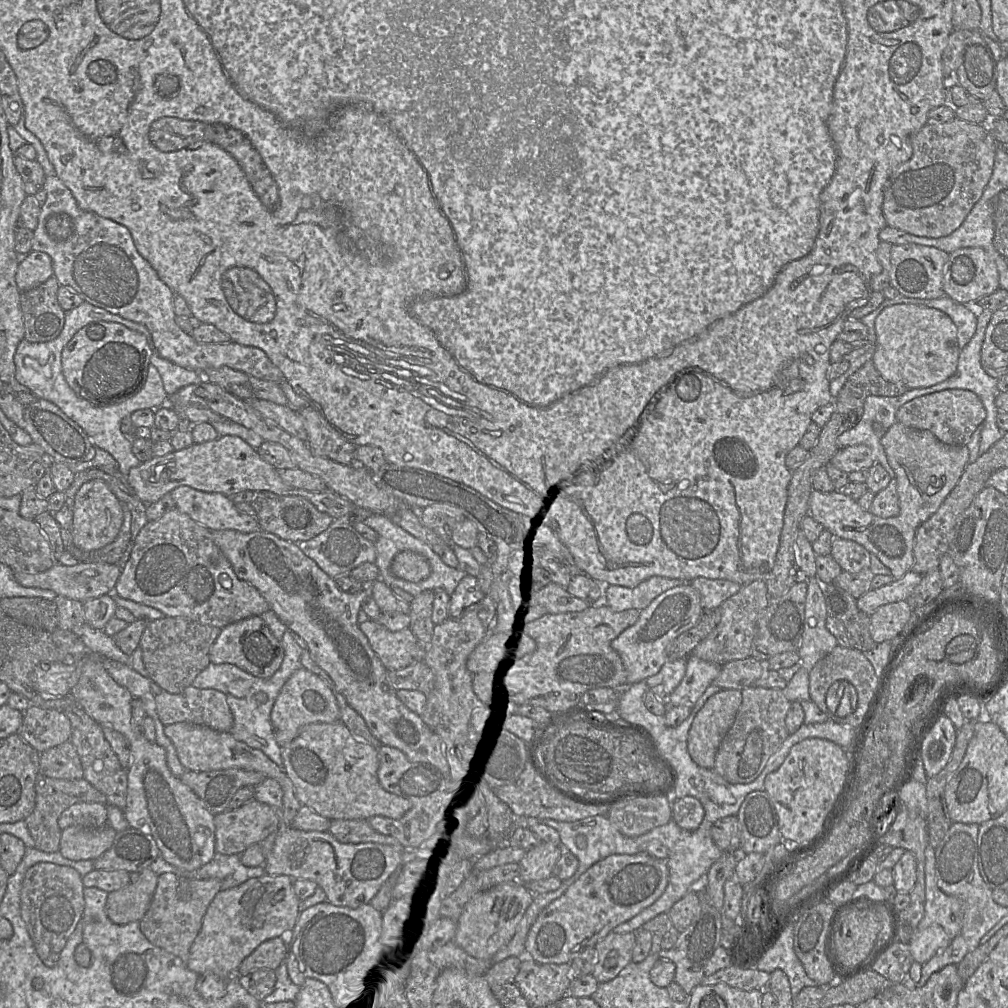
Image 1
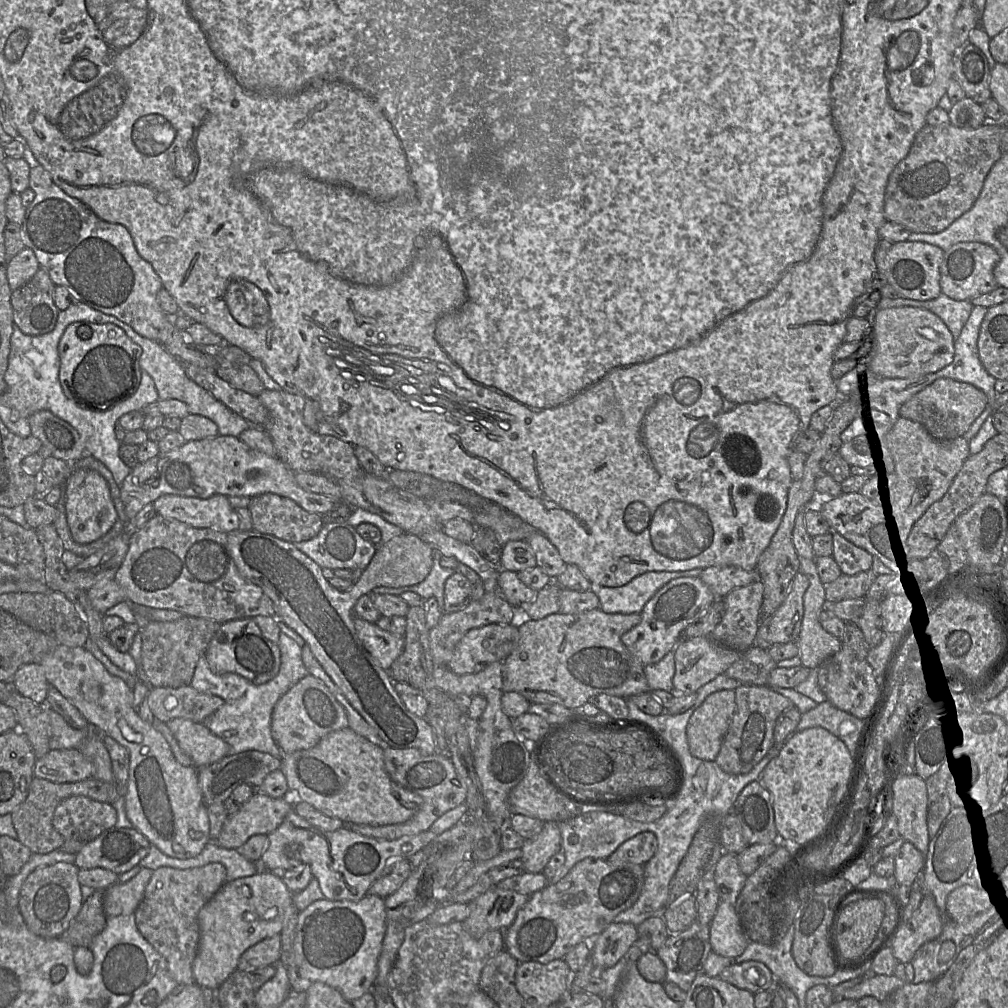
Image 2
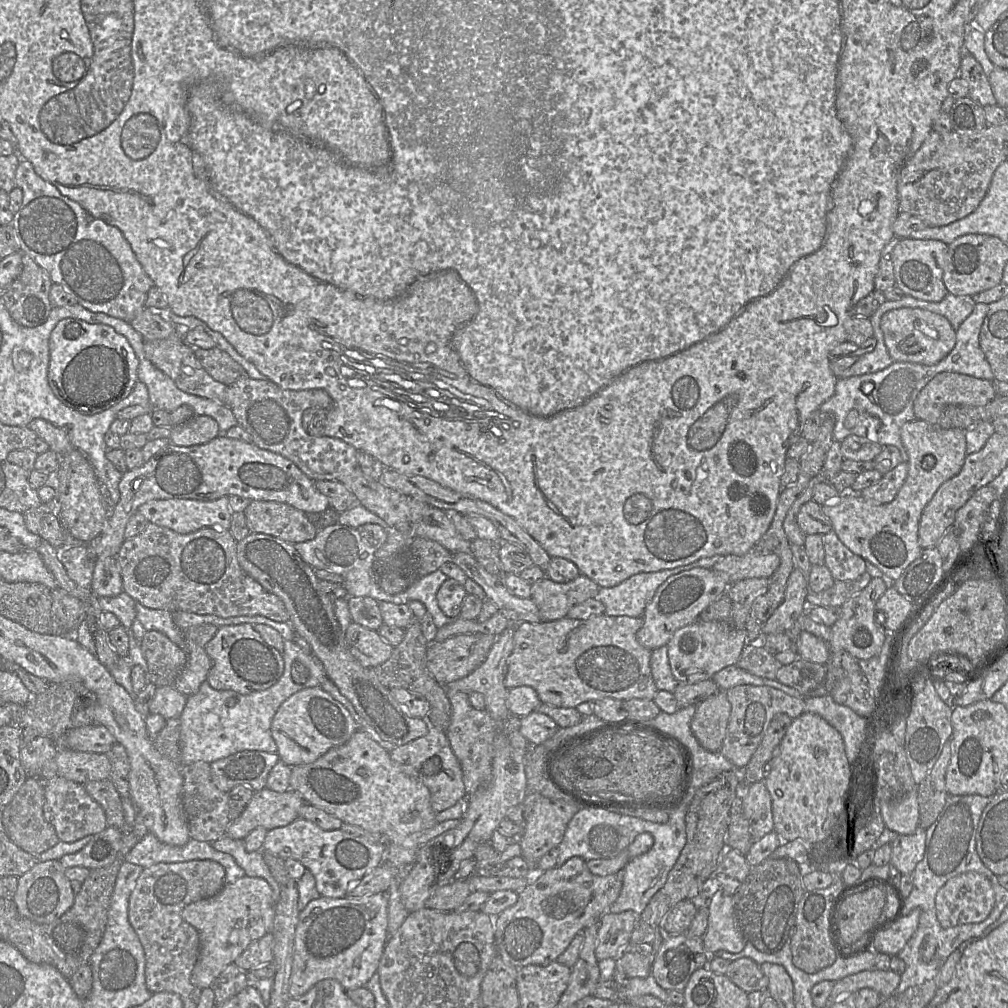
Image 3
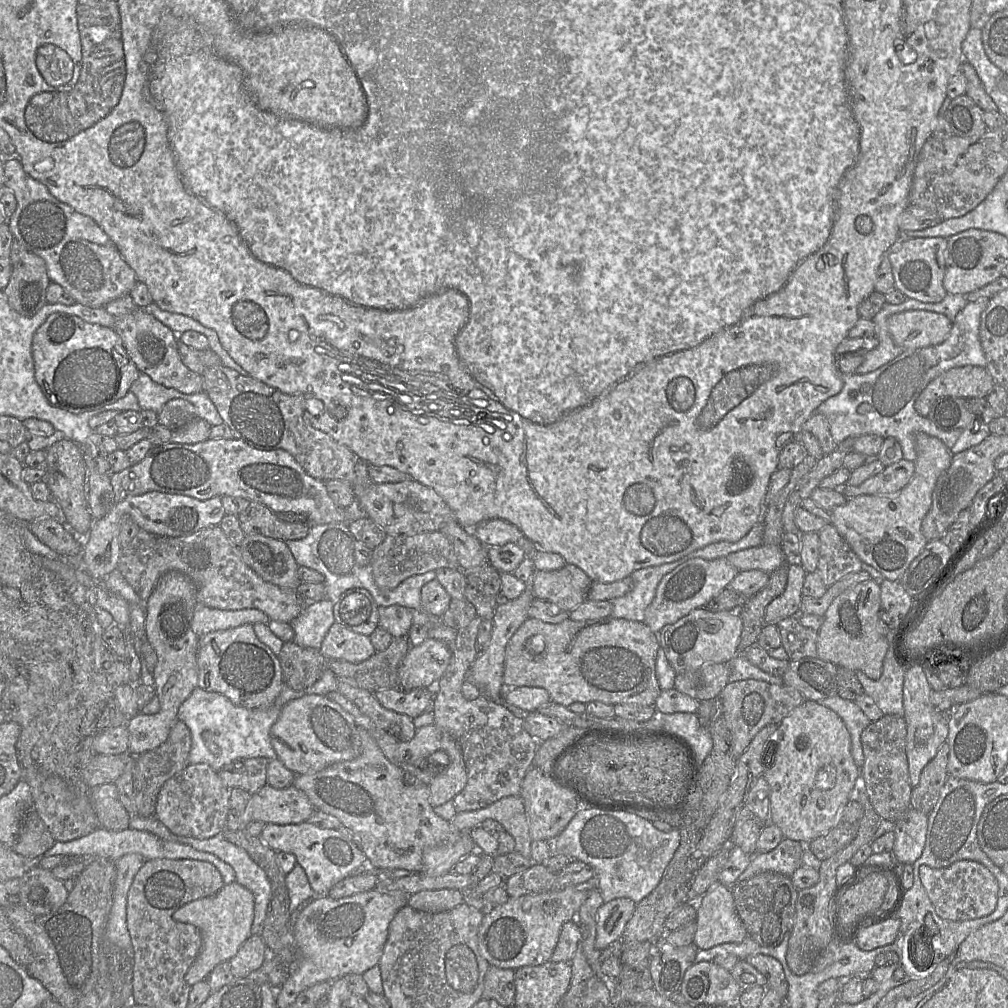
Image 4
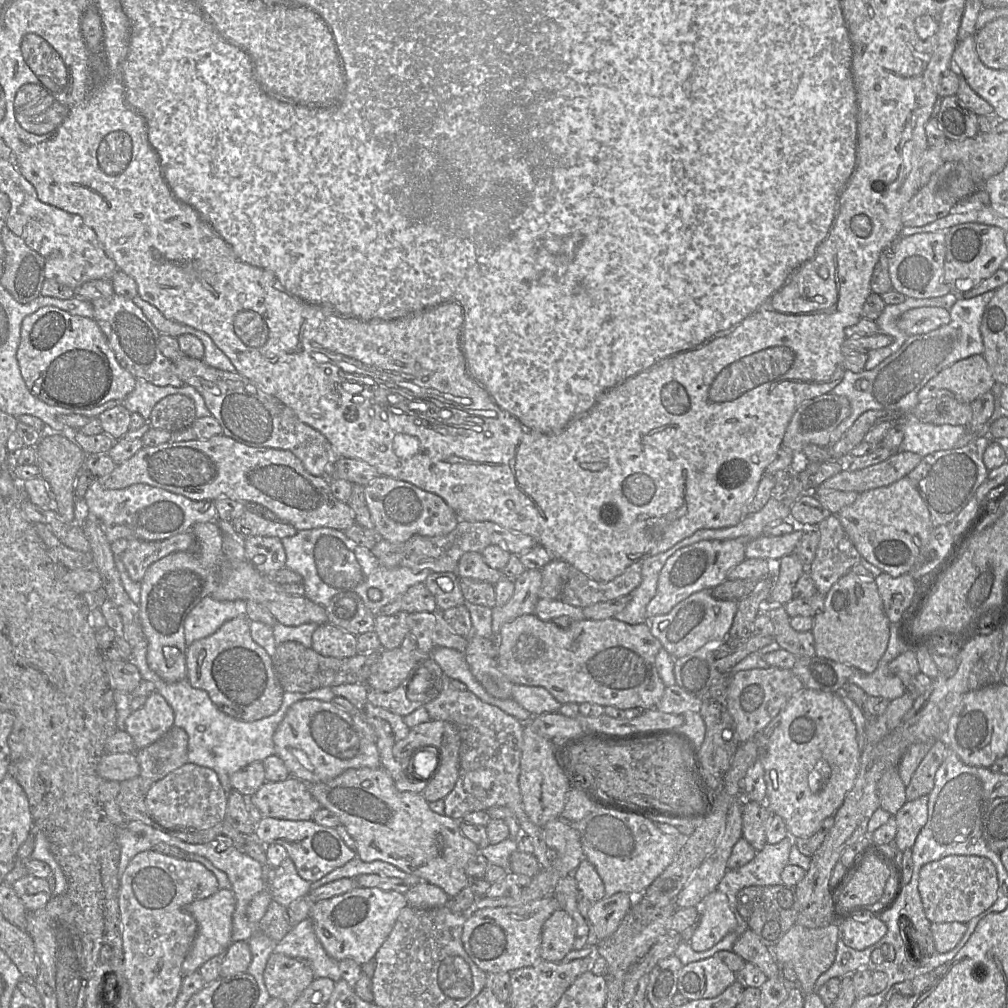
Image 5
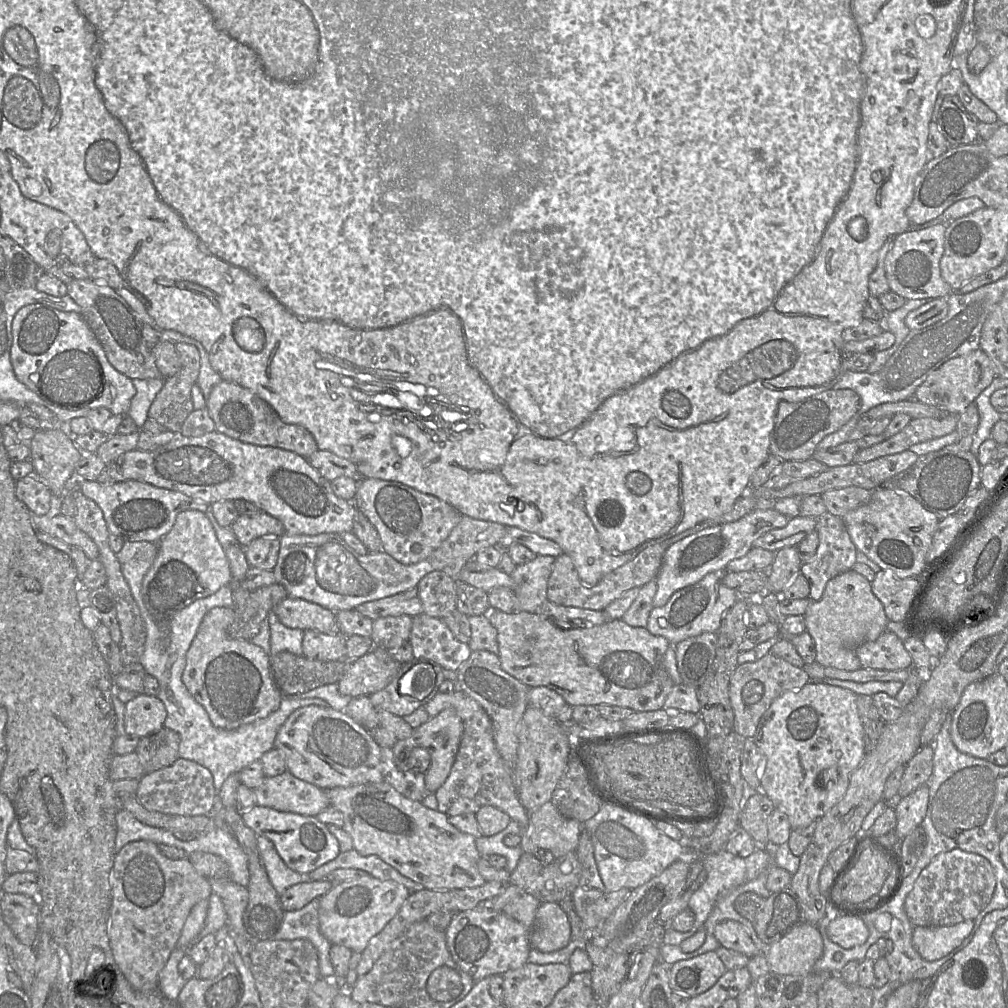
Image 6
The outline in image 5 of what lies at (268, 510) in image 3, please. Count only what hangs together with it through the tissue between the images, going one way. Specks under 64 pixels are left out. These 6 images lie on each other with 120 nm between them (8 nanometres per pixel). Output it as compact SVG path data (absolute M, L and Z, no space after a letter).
M245 510L232 524L235 531L245 540L253 536L271 536L282 539L298 532L291 524L282 520L265 518L251 510Z

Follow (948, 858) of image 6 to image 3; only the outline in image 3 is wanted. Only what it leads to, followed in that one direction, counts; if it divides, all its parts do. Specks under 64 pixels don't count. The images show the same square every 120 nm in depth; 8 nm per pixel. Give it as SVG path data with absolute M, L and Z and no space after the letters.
M977 872L948 880L935 897L936 915L943 928L984 921L995 905L991 882Z

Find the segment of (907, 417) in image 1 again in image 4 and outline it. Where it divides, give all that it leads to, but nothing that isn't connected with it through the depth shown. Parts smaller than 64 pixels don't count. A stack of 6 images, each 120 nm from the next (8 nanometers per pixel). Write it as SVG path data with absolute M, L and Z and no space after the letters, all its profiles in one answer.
M967 365L951 368L927 384L914 407L920 415L927 417L932 405L941 397L985 398L994 384L993 377L985 367Z

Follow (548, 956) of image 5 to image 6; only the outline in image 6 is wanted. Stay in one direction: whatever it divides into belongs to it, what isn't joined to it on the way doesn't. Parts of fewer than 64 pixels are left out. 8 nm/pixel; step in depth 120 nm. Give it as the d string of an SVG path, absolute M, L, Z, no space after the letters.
M541 903L530 932L531 949L551 953L566 947L571 941L571 926L567 914L558 903Z

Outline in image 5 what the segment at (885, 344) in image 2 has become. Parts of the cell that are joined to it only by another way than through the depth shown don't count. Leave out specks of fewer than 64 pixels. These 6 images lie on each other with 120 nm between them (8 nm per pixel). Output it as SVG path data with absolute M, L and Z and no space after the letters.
M920 307L904 312L897 320L897 327L908 337L926 334L948 324L950 313L941 307Z

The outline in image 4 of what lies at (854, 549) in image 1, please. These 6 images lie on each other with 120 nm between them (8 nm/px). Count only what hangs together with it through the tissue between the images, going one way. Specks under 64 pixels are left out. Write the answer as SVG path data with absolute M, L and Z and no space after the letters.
M830 523L819 531L820 548L817 570L826 587L844 576L862 570L862 561Z

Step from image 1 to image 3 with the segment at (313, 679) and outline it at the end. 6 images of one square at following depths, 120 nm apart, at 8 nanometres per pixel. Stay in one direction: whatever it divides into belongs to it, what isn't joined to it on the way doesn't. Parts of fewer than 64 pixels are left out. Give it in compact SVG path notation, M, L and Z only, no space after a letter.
M321 687L291 695L281 704L271 724L279 760L290 767L316 761L329 749L347 742L357 730L348 710Z

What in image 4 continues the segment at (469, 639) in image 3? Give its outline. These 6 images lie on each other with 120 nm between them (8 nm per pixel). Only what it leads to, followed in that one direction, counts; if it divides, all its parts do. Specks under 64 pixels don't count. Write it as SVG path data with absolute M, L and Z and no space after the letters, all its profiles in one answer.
M431 638L411 647L398 670L401 690L434 688L445 673L451 655L446 643Z

